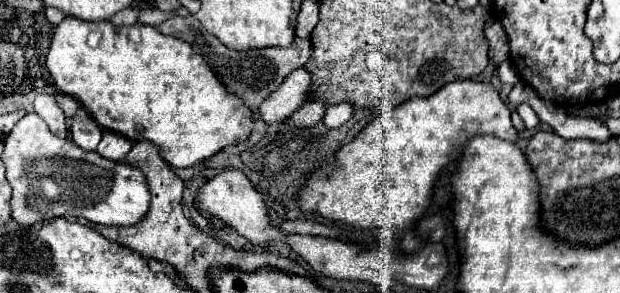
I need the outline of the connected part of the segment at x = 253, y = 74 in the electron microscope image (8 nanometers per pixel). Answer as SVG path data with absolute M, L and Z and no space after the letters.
M171 17L167 21L163 21L161 25L157 25L157 29L163 35L173 35L185 43L189 43L193 49L199 49L199 53L203 57L209 59L211 69L215 71L215 75L227 85L229 93L235 93L237 97L243 97L245 103L257 111L259 105L285 81L285 77L295 71L295 43L309 43L309 39L295 39L289 47L269 47L269 49L251 49L251 51L233 51L227 49L219 39L215 39L211 33L207 33L203 29L203 25L193 17Z

